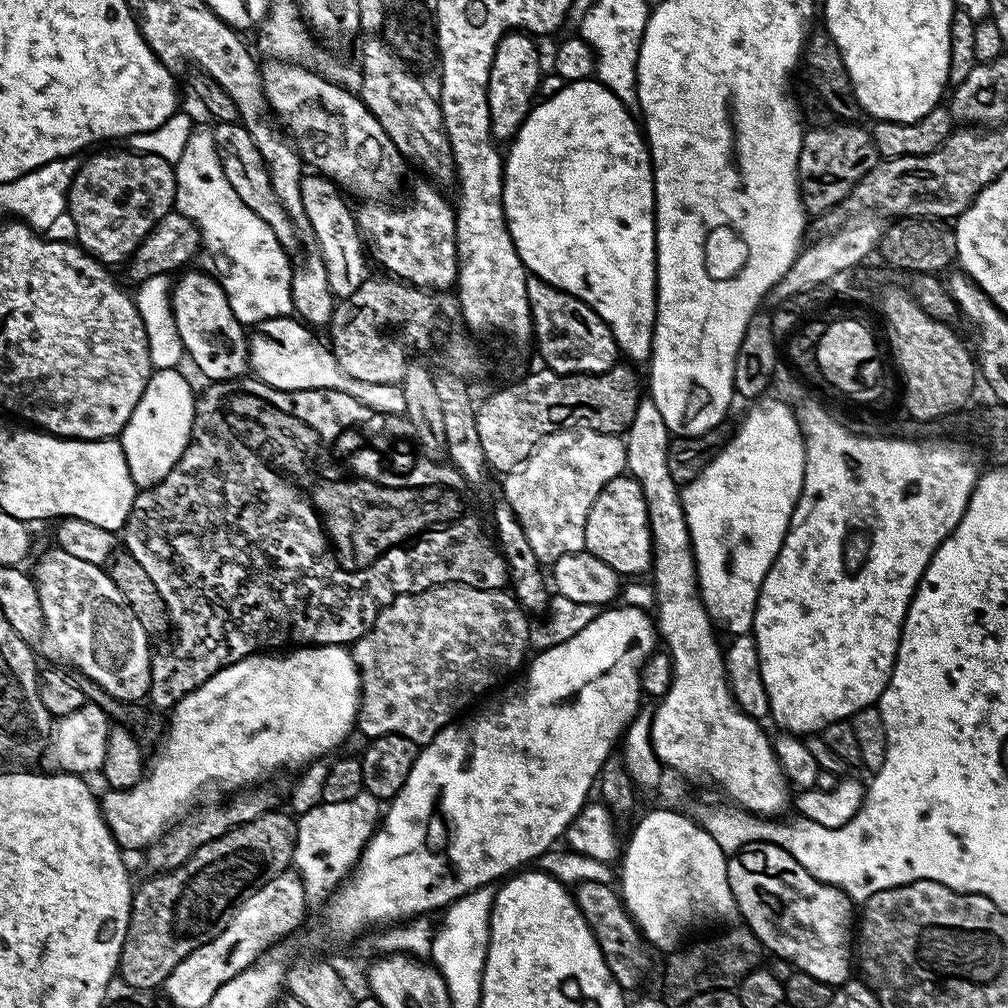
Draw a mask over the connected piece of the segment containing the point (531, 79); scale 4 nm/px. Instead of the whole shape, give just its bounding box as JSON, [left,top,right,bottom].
[488,30,540,141]

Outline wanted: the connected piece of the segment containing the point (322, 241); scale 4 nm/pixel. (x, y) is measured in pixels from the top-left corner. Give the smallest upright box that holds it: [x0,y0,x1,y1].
[302,174,370,301]

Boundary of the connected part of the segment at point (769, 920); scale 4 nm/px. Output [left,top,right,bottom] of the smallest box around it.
[726,844,854,986]

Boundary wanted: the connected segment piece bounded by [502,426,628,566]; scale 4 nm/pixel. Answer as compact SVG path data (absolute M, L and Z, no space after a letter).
M577 426L542 438L527 460L503 477L502 495L514 510L541 565L551 566L562 554L584 551L586 518L594 498L611 480L625 475L627 467L620 436Z

